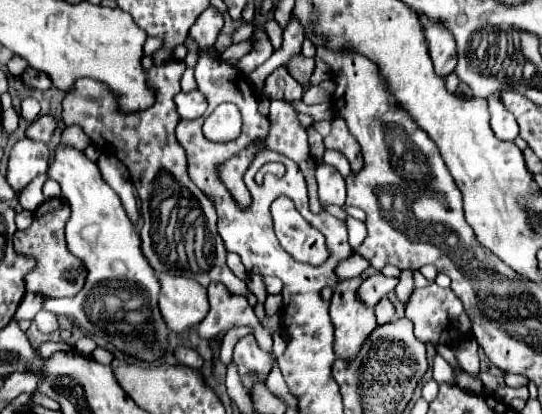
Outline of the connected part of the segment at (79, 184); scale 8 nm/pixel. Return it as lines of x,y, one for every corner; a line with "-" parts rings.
56,146
54,162
50,162
46,174
60,184
62,198
72,208
66,224
66,242
68,250
82,258
88,268
88,280
74,298
46,298
44,310
74,316
86,332
108,338
116,348
138,360
150,364
164,362
172,352
166,342
168,328
158,310
158,278
140,252
140,236
128,220
118,194
106,186
98,166
72,146

